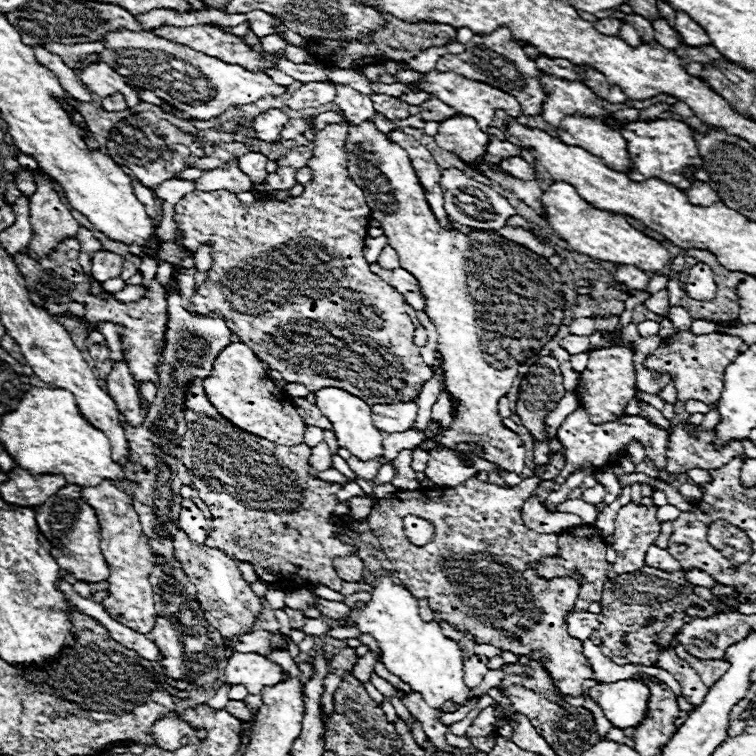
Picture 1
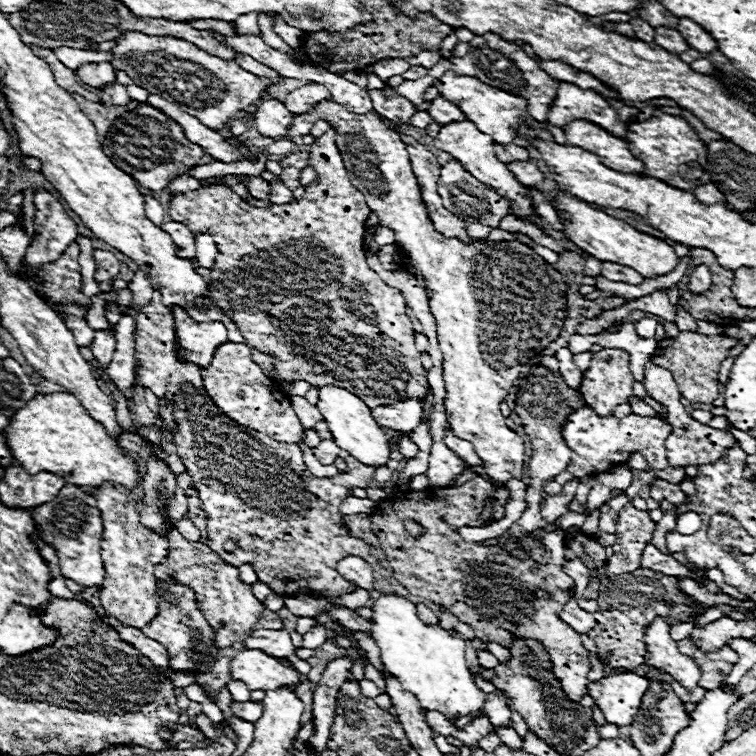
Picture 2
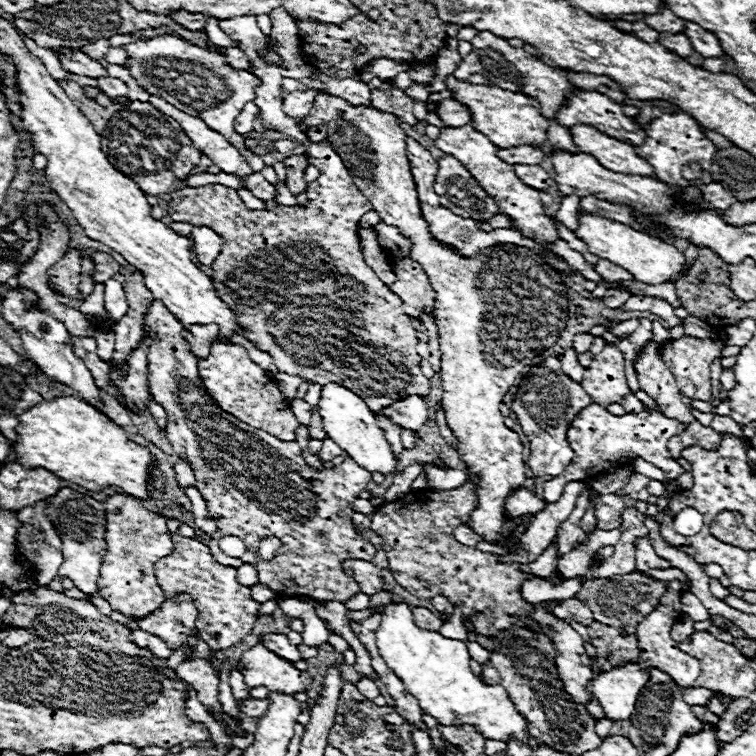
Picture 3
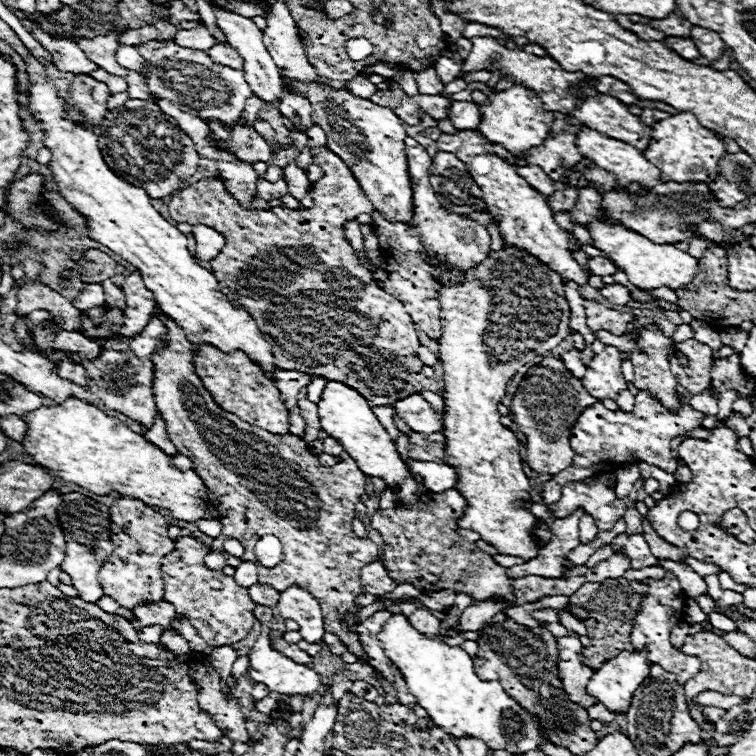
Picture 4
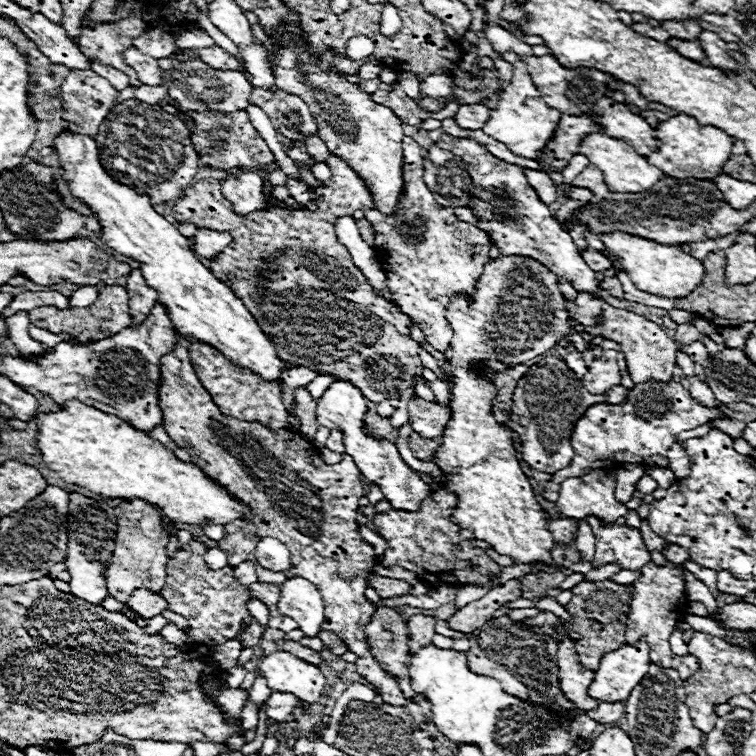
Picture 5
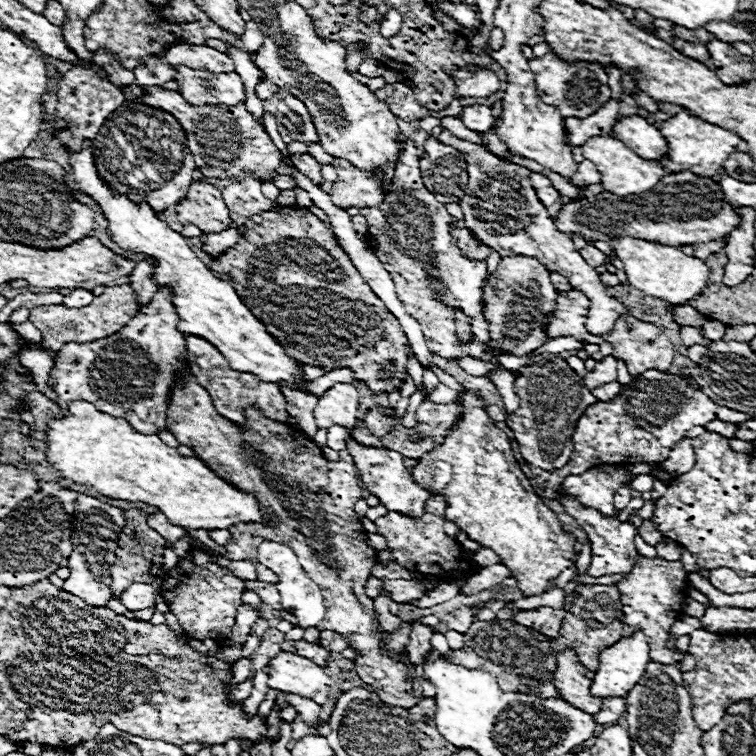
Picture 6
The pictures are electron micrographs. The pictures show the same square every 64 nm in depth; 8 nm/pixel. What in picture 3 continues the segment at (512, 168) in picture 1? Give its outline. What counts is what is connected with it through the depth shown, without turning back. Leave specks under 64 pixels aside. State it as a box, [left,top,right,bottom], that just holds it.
[514,164,554,192]

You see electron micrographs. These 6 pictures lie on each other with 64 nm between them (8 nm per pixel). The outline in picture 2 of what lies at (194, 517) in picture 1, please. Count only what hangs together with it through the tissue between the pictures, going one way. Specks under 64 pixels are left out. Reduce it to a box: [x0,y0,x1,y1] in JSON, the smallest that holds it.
[176,518,200,542]

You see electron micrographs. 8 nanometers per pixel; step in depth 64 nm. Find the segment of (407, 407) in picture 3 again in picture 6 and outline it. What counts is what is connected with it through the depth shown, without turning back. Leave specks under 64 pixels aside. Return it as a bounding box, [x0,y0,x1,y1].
[418,400,464,438]

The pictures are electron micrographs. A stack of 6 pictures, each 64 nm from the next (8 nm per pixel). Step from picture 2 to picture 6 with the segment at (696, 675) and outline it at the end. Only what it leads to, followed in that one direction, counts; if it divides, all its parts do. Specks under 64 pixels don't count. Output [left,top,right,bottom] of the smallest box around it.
[614,556,696,672]

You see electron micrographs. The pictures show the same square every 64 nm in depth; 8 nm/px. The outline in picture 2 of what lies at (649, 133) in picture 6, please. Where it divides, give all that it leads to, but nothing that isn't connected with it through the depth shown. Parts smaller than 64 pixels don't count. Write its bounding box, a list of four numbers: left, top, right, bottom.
[548,82,628,138]

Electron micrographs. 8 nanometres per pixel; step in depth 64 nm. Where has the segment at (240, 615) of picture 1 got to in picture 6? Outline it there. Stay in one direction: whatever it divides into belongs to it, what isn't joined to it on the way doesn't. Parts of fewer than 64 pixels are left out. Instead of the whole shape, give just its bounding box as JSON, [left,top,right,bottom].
[162,548,244,640]

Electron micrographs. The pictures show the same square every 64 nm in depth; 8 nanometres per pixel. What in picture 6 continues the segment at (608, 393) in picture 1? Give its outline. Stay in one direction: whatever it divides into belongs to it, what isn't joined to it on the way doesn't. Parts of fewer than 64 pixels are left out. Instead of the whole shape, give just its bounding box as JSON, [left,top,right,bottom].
[584,356,616,390]

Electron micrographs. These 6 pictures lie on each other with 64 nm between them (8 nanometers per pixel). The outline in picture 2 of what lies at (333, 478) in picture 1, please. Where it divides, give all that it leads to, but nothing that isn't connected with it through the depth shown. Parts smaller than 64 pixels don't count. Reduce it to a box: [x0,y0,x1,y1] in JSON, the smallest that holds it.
[298,438,339,478]

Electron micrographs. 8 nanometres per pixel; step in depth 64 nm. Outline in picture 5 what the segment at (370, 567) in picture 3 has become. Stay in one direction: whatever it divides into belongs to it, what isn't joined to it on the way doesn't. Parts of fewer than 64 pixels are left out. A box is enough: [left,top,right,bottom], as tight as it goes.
[368,574,412,598]

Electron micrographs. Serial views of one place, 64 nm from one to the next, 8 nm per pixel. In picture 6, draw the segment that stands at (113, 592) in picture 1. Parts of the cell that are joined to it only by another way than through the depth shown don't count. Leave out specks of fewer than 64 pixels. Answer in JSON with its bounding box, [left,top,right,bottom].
[110,510,166,598]

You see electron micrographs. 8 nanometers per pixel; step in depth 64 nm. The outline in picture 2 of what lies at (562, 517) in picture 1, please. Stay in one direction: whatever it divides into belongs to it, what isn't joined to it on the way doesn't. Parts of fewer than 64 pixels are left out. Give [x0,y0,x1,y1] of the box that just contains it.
[484,366,586,552]

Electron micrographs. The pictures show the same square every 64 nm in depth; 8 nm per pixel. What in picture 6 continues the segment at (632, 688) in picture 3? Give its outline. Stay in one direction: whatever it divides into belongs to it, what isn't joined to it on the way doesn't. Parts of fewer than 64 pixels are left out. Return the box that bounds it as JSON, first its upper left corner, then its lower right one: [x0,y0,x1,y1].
[590,630,650,698]

